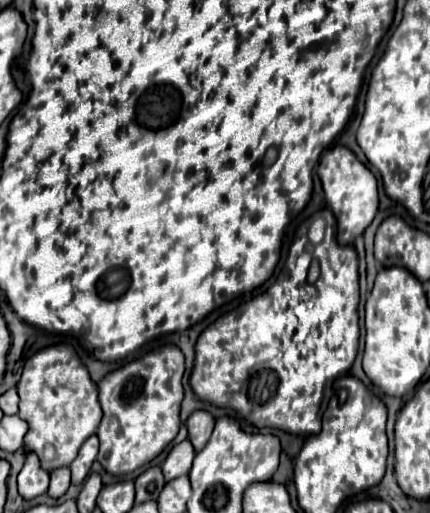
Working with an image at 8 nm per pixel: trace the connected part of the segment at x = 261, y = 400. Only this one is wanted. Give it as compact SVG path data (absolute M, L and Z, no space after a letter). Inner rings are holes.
M323 208L315 216L327 220L327 232L321 244L313 246L305 234L297 238L289 250L285 266L275 284L259 298L251 298L235 310L219 317L201 332L195 344L195 366L191 372L191 388L195 398L219 408L233 408L257 428L279 428L289 434L317 434L321 416L327 408L333 382L347 374L359 350L359 272L357 252L353 246L339 246L335 238L335 216ZM317 258L321 276L315 284L307 284L307 268Z

